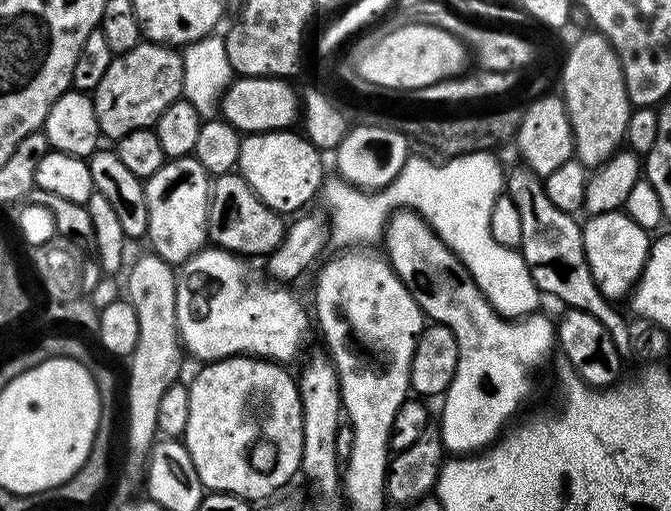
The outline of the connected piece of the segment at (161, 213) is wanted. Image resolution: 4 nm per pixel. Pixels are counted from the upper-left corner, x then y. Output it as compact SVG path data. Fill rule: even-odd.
M195 155L165 159L164 165L151 177L144 180L146 210L148 211L148 234L146 243L158 258L173 266L182 266L194 254L198 254L209 243L208 196L212 192L212 180L206 166L196 160Z

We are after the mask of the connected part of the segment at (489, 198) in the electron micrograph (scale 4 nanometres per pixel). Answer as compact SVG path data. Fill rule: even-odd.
M495 151L471 152L445 159L445 164L427 164L424 160L412 158L401 170L394 188L404 195L408 203L405 205L411 211L420 213L424 221L440 235L447 248L460 254L468 244L470 251L477 252L476 265L473 263L470 271L476 285L500 310L503 309L504 296L535 293L537 286L527 274L511 280L512 272L521 271L521 261L515 251L501 248L498 242L494 242L494 234L490 234L490 210L494 210L494 202L506 188L506 168L500 165L496 156L499 155Z

